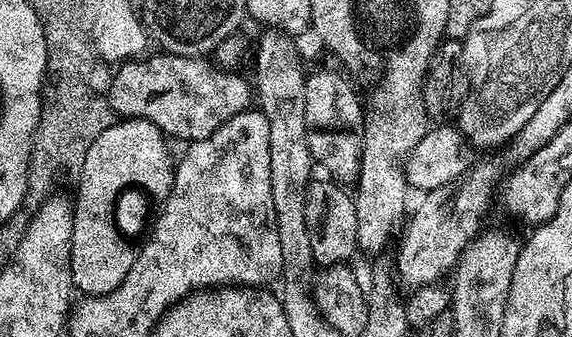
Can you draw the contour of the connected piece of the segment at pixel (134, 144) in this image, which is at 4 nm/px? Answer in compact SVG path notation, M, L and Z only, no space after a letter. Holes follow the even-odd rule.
M139 119L117 120L106 127L106 131L102 131L94 143L90 143L84 162L78 167L80 194L72 210L72 280L75 288L81 289L81 294L109 293L119 286L116 277L104 277L104 273L96 273L96 277L84 277L84 229L88 229L88 237L96 237L96 241L92 241L92 245L96 245L96 253L108 253L108 257L112 257L112 253L120 253L120 237L116 237L116 229L108 225L108 217L112 217L113 198L117 190L128 185L128 182L145 186L153 198L167 198L172 191L174 176L174 157L172 161L167 144L169 142L157 125ZM84 217L92 217L92 221L84 225Z

